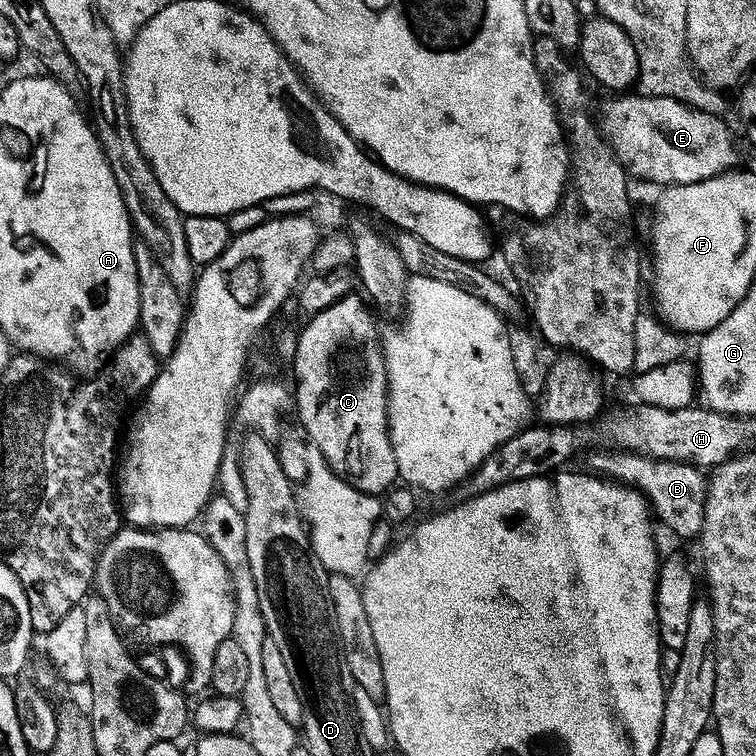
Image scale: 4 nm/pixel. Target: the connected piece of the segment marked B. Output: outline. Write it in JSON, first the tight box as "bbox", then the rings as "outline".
{"bbox":[587,451,708,541],"outline":[[[596,451],[587,457],[588,464],[592,467],[589,469],[595,475],[644,493],[655,519],[659,523],[661,520],[670,531],[677,532],[682,539],[695,541],[699,537],[704,528],[708,497],[708,480],[701,469],[693,464],[676,464],[672,460],[650,460],[647,456],[637,456],[634,452]]]}

